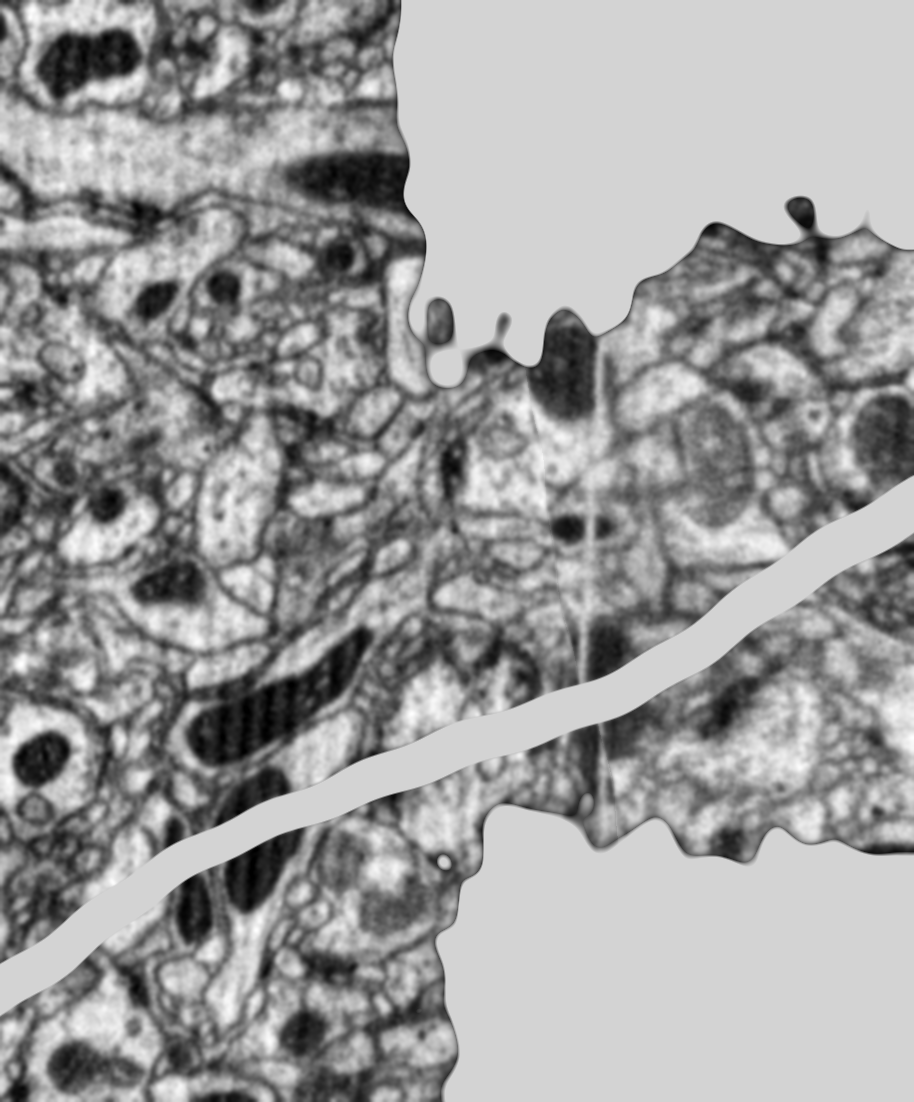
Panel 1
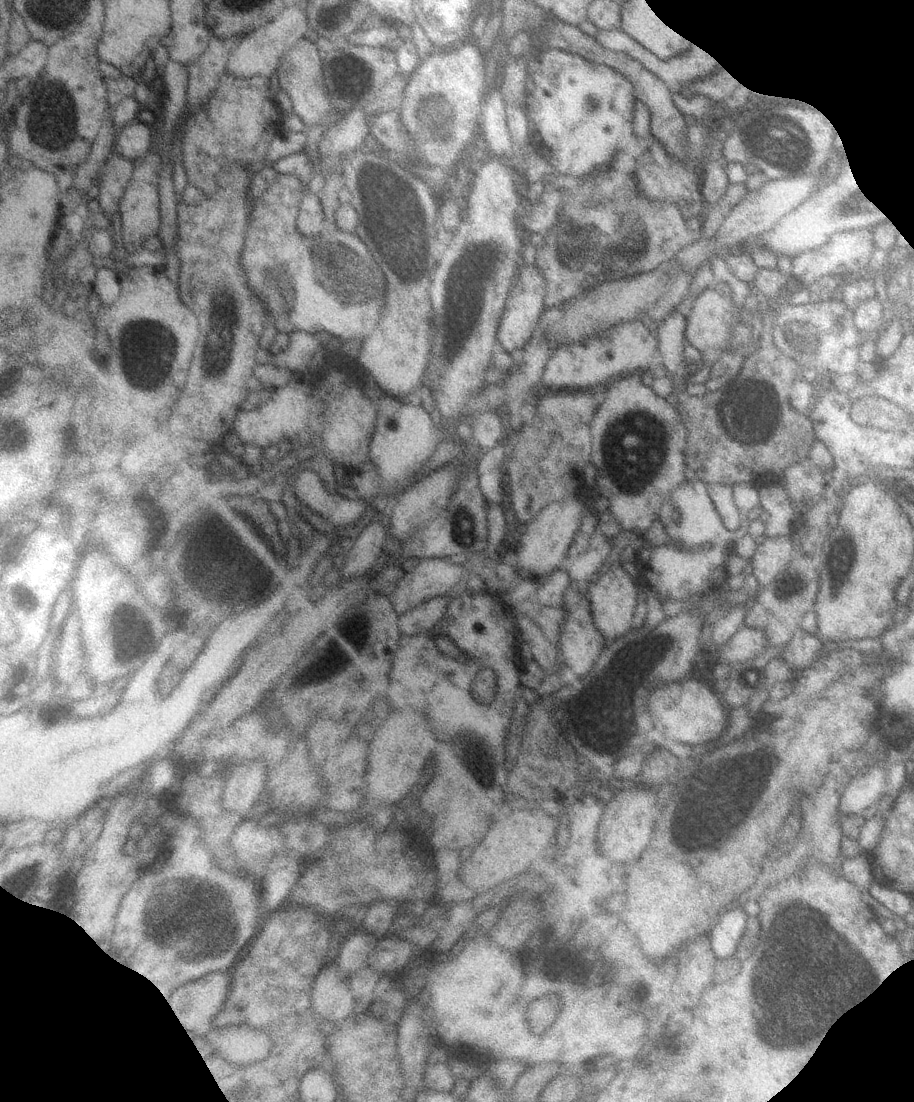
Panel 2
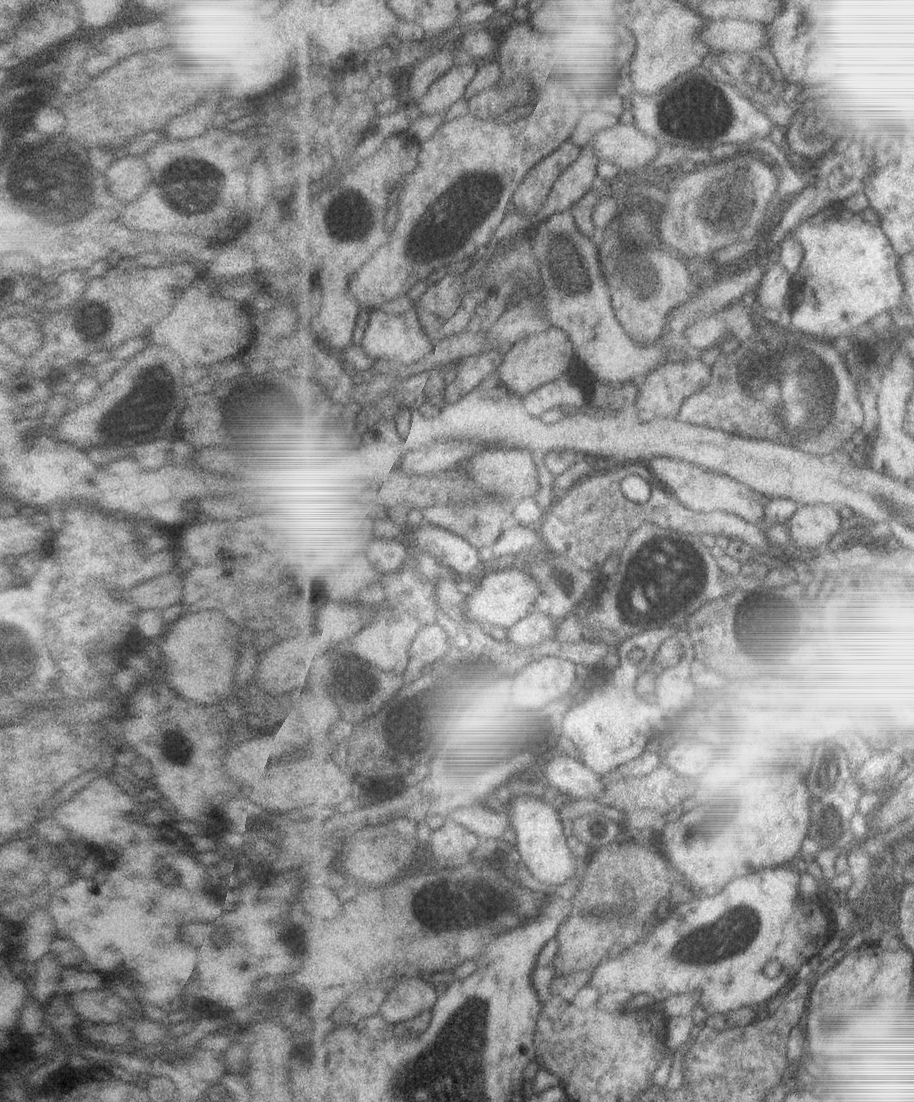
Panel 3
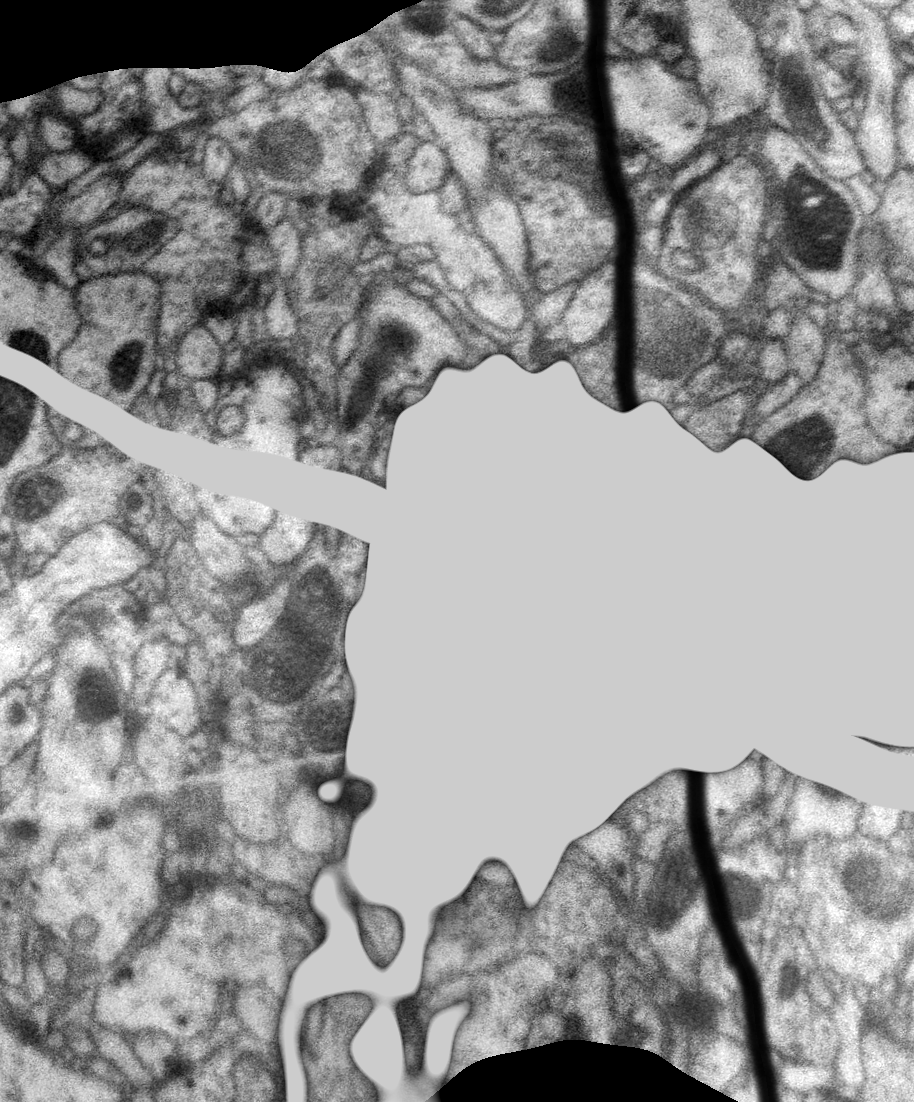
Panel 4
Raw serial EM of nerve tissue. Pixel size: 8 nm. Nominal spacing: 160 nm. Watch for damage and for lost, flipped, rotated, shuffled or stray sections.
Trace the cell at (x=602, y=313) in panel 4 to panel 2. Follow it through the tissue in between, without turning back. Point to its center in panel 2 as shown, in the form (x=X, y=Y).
(x=526, y=304)

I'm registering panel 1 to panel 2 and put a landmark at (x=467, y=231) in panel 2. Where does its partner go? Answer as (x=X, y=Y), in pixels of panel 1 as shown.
(x=212, y=767)

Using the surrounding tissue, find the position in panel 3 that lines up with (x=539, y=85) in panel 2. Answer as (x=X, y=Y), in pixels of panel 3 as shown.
(x=836, y=244)

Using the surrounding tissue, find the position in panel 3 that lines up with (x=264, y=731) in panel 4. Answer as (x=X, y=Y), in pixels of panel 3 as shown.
(x=354, y=748)

